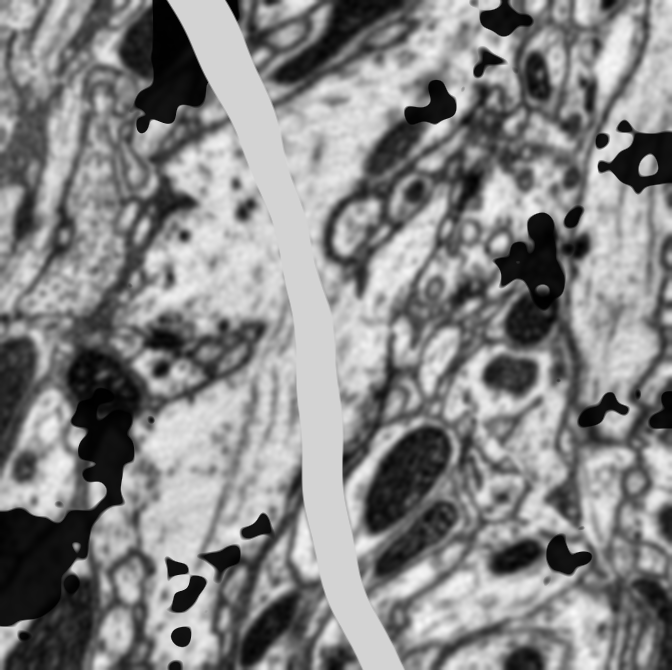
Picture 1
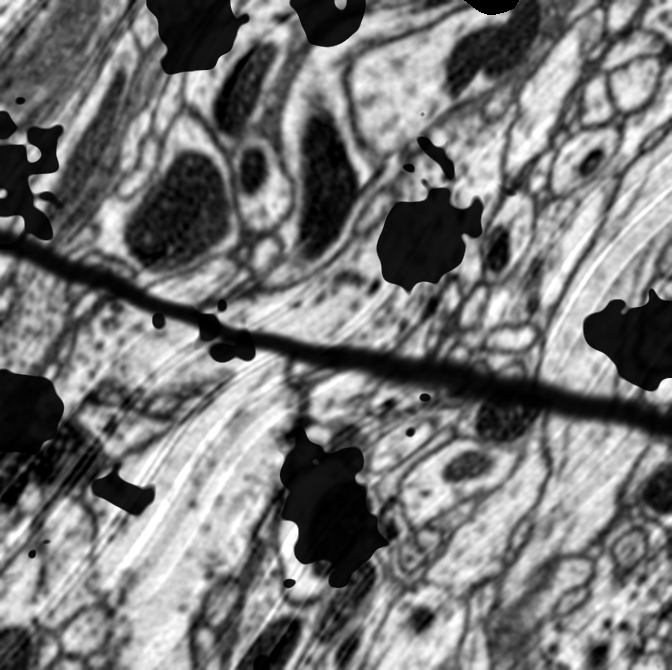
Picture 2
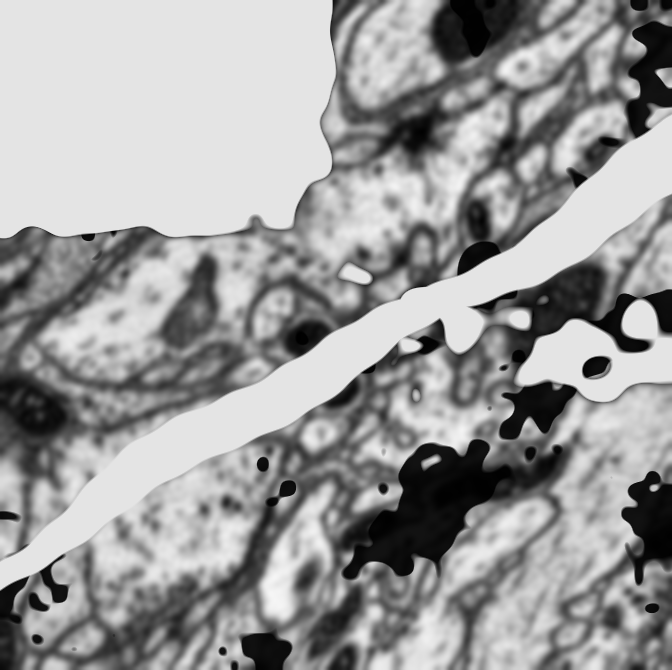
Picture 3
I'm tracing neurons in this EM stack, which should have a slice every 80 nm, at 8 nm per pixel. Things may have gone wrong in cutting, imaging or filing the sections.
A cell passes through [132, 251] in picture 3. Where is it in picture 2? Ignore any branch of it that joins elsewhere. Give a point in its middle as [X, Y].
[176, 513]

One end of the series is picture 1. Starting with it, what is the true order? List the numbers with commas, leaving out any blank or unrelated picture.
1, 2, 3

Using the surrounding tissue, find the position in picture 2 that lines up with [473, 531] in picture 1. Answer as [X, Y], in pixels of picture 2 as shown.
[383, 600]

